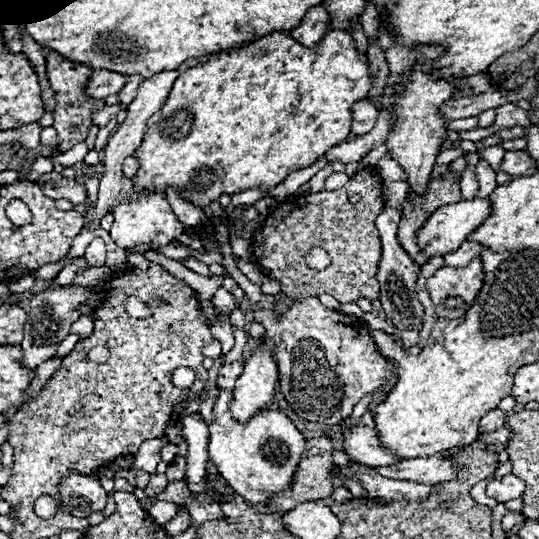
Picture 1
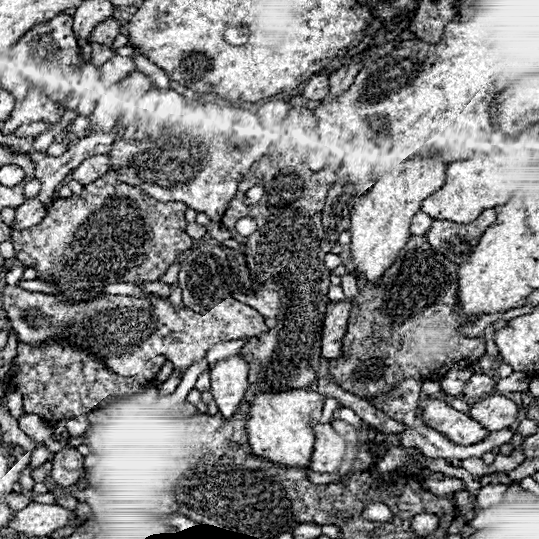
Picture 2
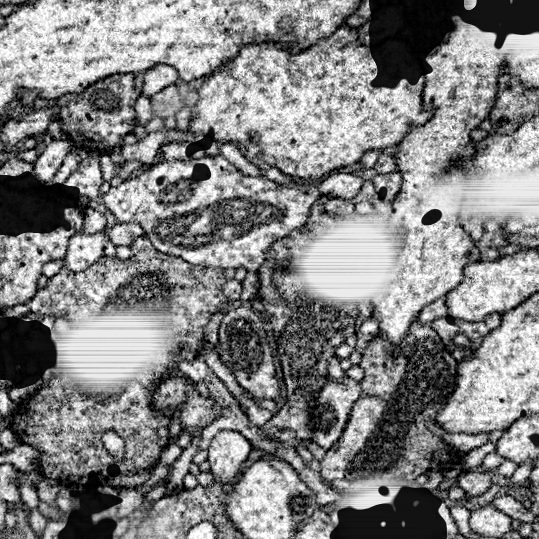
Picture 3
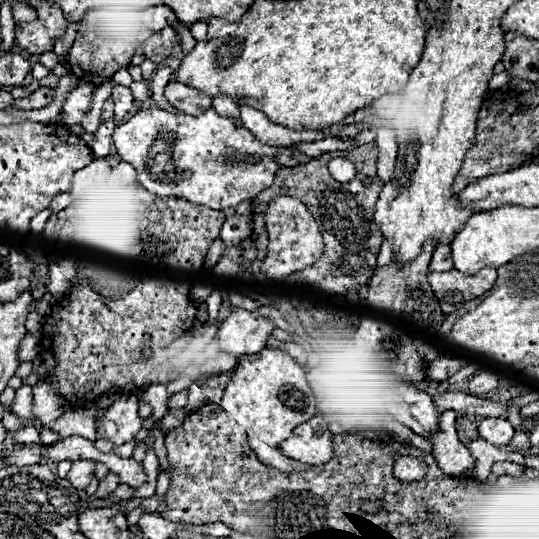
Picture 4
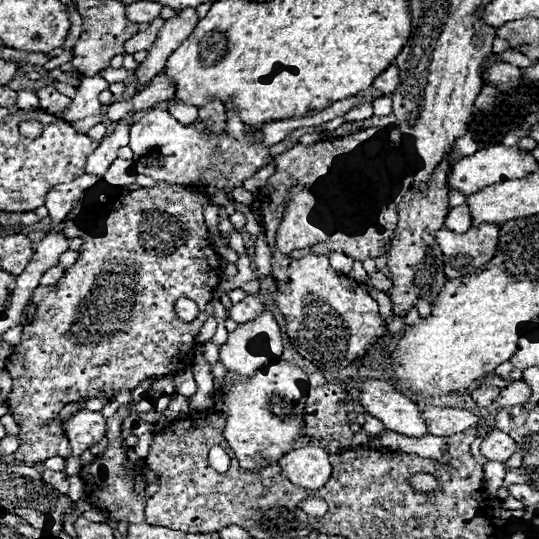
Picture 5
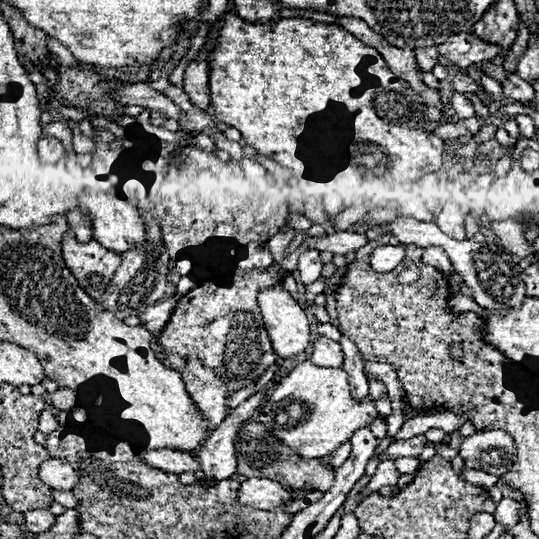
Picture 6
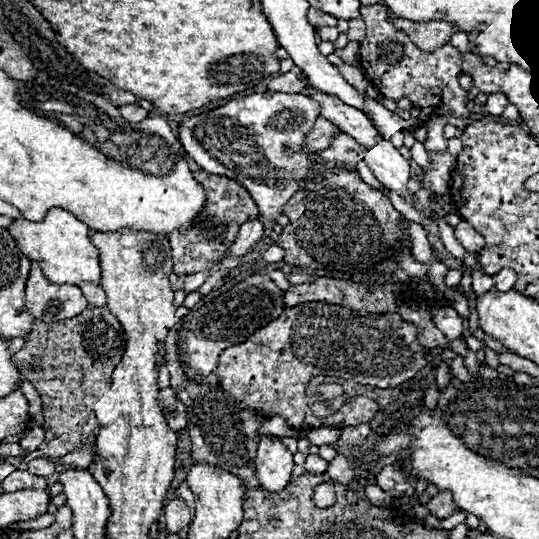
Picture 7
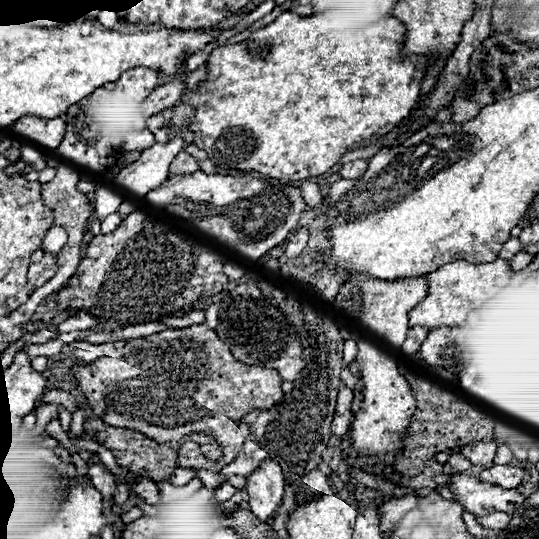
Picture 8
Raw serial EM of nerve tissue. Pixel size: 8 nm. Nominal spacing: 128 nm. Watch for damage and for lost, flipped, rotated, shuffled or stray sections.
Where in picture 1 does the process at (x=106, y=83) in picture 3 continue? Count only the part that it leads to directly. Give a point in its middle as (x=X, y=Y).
(x=68, y=79)

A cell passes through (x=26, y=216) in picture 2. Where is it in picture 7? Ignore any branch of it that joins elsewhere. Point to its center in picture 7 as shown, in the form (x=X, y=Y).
(x=467, y=239)

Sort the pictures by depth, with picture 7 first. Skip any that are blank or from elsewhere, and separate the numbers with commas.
7, 8, 2, 3, 4, 5, 1, 6

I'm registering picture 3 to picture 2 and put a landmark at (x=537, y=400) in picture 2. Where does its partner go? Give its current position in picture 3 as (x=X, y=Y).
(x=534, y=509)

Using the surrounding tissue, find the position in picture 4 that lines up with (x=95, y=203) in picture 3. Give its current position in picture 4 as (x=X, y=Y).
(x=98, y=143)

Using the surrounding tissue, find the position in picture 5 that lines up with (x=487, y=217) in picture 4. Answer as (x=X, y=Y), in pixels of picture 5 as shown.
(x=494, y=184)

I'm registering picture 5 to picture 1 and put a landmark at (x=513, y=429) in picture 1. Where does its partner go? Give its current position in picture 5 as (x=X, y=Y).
(x=509, y=389)

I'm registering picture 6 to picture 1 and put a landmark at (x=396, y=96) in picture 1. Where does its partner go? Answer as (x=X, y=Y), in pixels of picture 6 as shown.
(x=159, y=76)

